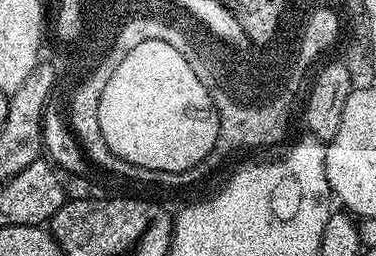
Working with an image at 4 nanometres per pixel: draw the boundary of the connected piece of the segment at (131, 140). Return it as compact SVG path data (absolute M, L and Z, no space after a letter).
M146 40L137 47L132 48L131 52L124 57L119 68L112 73L111 80L107 83L107 88L103 90L103 96L99 101L99 129L103 134L103 138L107 142L107 147L115 156L138 166L143 169L157 170L161 174L167 173L183 173L204 161L216 146L216 138L219 136L220 120L216 114L215 104L212 97L208 94L207 88L204 87L203 81L195 76L194 69L183 60L183 56L179 54L170 44L164 43L163 40Z

